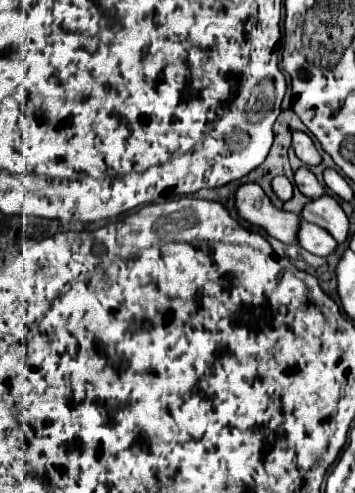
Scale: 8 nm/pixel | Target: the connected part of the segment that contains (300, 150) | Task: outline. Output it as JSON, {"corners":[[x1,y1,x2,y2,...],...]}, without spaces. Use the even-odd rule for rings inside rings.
{"corners":[[293,132,293,150,305,166,319,166,323,160,315,142,305,132]]}

